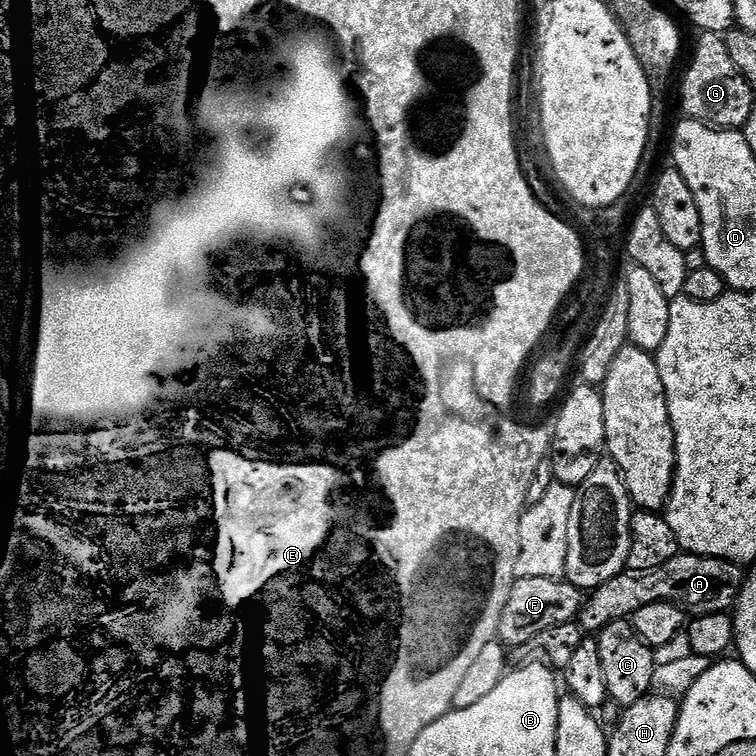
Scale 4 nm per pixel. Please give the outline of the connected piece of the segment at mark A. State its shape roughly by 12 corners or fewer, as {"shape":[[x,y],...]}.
{"shape":[[681,551],[649,572],[617,571],[585,599],[598,634],[654,602],[731,613],[745,569]]}

